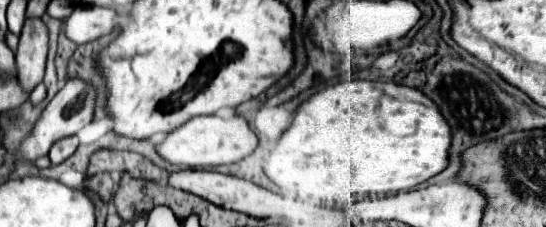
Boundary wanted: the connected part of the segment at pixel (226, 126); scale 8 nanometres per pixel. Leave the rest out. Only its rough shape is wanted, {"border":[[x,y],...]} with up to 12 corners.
{"border":[[232,107],[156,145],[184,169],[238,163],[258,137]]}

